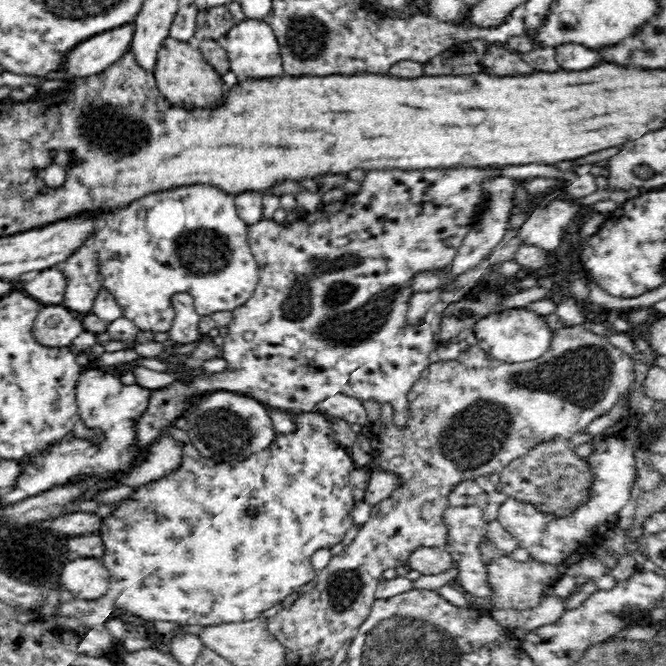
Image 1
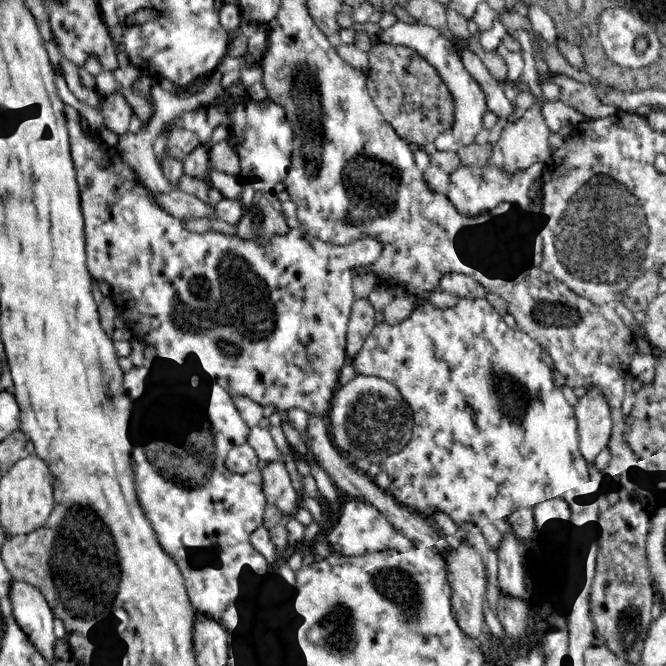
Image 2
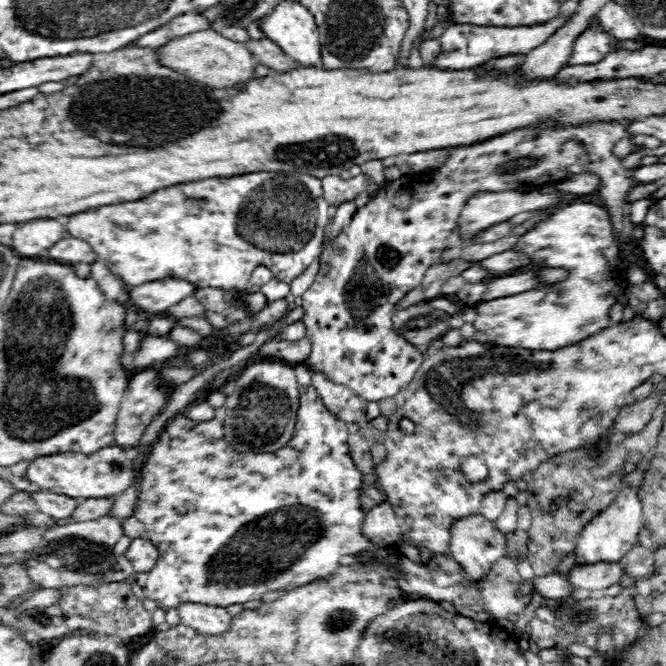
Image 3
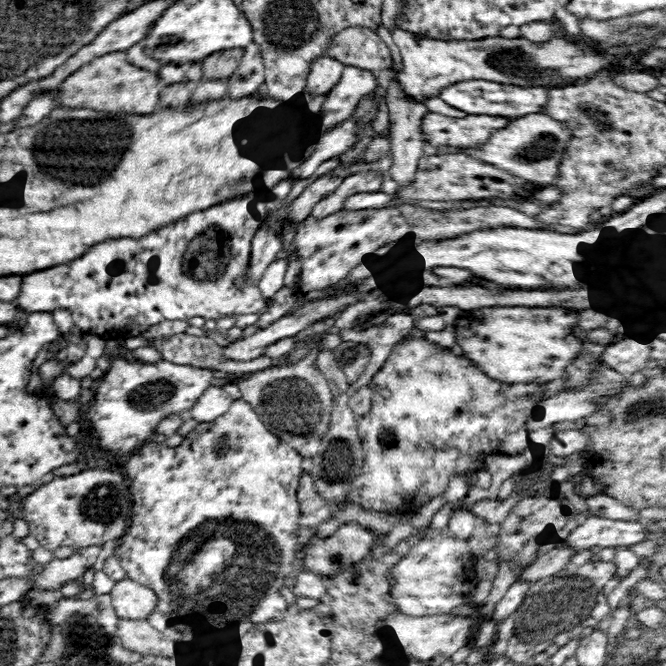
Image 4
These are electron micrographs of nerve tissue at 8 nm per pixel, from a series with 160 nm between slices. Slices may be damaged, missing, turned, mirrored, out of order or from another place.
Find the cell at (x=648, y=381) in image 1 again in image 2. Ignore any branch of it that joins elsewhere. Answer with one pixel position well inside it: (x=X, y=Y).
(x=322, y=4)

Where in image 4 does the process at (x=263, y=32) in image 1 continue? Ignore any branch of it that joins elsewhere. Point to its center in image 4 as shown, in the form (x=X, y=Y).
(x=198, y=25)

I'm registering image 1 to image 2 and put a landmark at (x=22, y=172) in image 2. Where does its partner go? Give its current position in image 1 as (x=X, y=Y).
(x=494, y=117)

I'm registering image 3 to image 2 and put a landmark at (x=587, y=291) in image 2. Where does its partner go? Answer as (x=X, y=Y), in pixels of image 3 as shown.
(x=378, y=636)

